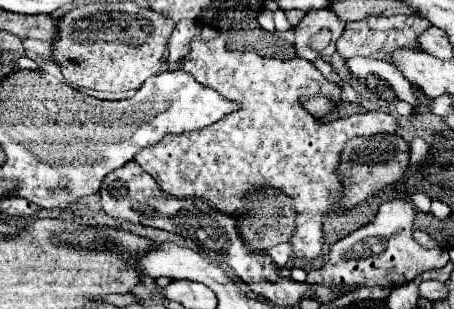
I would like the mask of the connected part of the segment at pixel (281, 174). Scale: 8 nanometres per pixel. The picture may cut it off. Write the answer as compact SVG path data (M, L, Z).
M233 30L218 31L217 36L209 42L195 38L189 44L189 56L181 58L179 70L189 72L197 82L205 84L207 88L213 88L227 100L239 102L241 108L221 118L217 124L205 126L203 130L185 132L181 136L173 136L173 134L165 136L161 144L155 144L137 152L135 162L141 164L141 168L155 178L155 182L161 186L163 192L177 198L189 198L189 196L203 198L211 206L217 206L219 212L229 214L229 216L233 216L235 210L237 212L245 210L245 204L243 204L245 192L259 190L259 188L279 188L279 192L293 198L295 210L297 210L297 230L291 238L293 256L315 258L321 254L321 246L323 246L323 230L321 230L323 218L331 212L345 212L345 208L341 206L343 180L339 176L339 162L341 162L343 146L347 144L347 140L357 138L357 136L373 136L387 130L395 132L397 120L391 114L383 114L383 112L355 114L345 120L315 118L303 108L303 102L313 96L325 96L329 98L333 110L337 110L341 104L341 94L343 94L341 88L325 80L323 74L309 60L301 60L301 58L271 60L271 58L259 56L257 52L225 50L227 39L232 33Z

